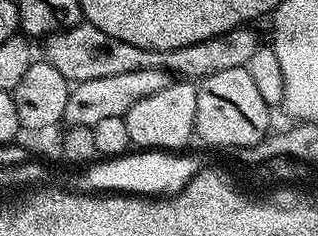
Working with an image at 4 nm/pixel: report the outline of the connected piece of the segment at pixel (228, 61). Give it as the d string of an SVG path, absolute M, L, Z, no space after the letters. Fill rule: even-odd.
M83 20L45 39L44 60L52 64L52 68L56 68L56 72L60 72L60 76L64 76L71 84L97 80L99 76L116 76L119 72L136 72L144 68L164 70L182 80L201 80L228 68L246 67L248 60L252 60L252 52L256 52L260 45L254 29L250 24L238 26L226 34L175 50L141 50L136 48L136 44L124 44L124 40L116 40L108 36L108 32L100 32L100 28Z

